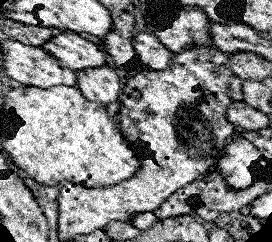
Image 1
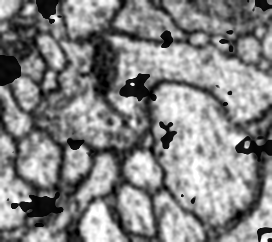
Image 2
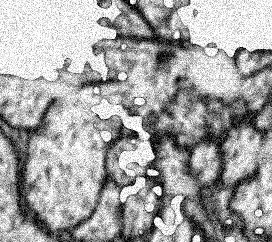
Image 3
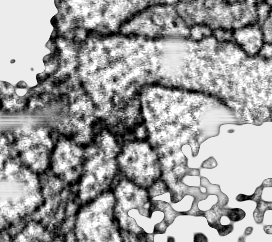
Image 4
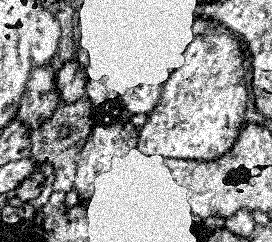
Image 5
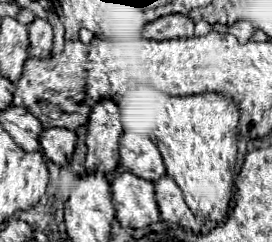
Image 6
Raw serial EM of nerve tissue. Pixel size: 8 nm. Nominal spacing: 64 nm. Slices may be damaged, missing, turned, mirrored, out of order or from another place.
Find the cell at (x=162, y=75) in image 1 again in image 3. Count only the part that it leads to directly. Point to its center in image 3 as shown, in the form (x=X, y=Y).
(x=171, y=94)

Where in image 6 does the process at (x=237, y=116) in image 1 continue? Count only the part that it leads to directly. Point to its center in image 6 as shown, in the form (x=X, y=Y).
(x=41, y=32)

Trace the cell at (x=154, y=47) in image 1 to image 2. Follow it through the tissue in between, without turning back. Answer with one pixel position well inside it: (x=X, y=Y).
(x=78, y=157)

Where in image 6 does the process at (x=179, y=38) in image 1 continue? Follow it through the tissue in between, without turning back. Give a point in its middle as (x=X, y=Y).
(x=20, y=125)

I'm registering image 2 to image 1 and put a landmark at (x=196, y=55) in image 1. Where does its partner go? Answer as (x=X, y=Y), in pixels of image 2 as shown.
(x=51, y=132)

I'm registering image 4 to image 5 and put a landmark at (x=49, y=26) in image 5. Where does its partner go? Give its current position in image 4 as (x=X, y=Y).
(x=34, y=198)

